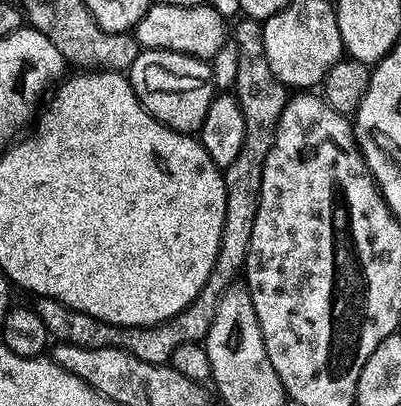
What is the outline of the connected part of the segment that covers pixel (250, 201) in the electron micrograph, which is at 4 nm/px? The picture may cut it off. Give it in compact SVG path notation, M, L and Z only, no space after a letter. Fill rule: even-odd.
M242 18L237 21L238 25L233 25L232 28L232 42L236 46L236 54L240 54L240 66L236 69L236 82L234 83L234 87L232 89L233 95L238 98L238 105L240 106L240 110L244 114L244 146L240 146L240 154L236 154L236 162L232 162L228 167L224 169L224 175L226 178L226 213L224 214L224 230L220 234L220 246L218 247L218 260L214 263L214 269L212 270L212 274L208 278L208 282L204 282L204 286L200 290L200 294L196 294L196 298L191 302L184 311L178 316L175 316L172 320L165 320L163 324L153 324L152 326L144 326L143 328L121 328L120 326L116 326L115 324L109 324L108 322L100 322L100 318L92 318L88 314L84 314L80 310L72 310L68 306L64 306L64 302L60 302L59 300L53 300L52 298L48 298L47 296L41 297L37 301L36 311L40 314L40 318L44 322L44 326L49 330L51 337L55 341L61 342L63 344L75 344L76 346L80 346L81 348L123 348L125 352L131 352L133 356L136 358L140 358L140 362L152 362L153 364L169 364L170 359L172 358L172 350L176 350L176 346L180 346L181 344L196 344L202 341L205 341L206 335L208 334L208 330L212 326L212 318L216 316L216 306L220 302L220 298L222 297L222 292L226 288L227 284L233 283L237 276L234 276L243 271L245 262L246 262L246 247L250 245L252 242L252 222L256 218L256 210L258 209L258 191L260 190L260 182L262 181L262 174L264 172L264 162L268 158L268 150L272 148L274 145L274 130L278 125L278 118L282 111L284 110L284 106L286 105L286 101L288 99L288 89L285 84L280 83L280 81L276 78L276 74L272 74L272 66L268 66L268 58L264 54L264 38L262 37L262 24L259 21L252 20L249 18Z

